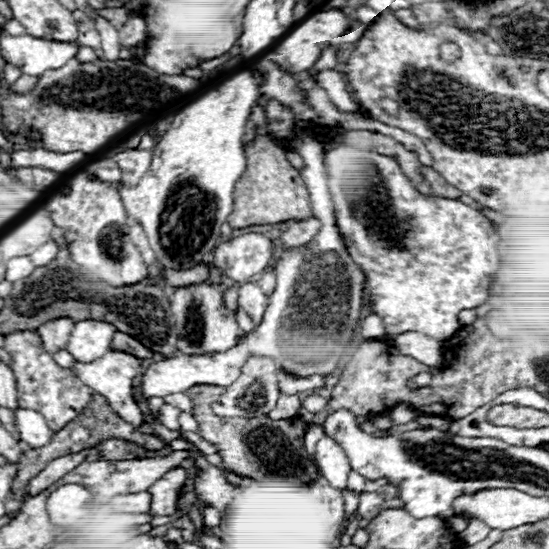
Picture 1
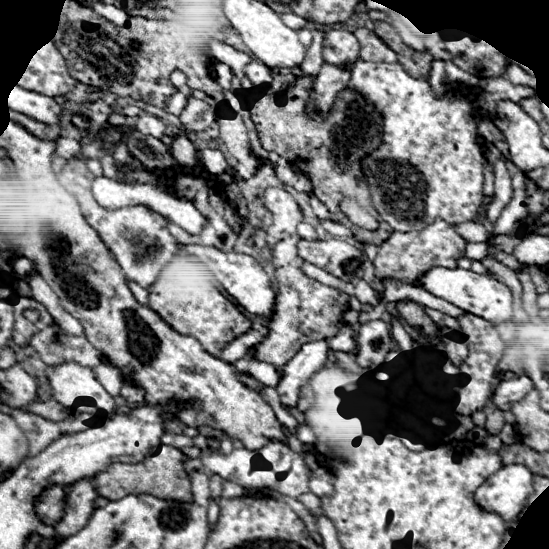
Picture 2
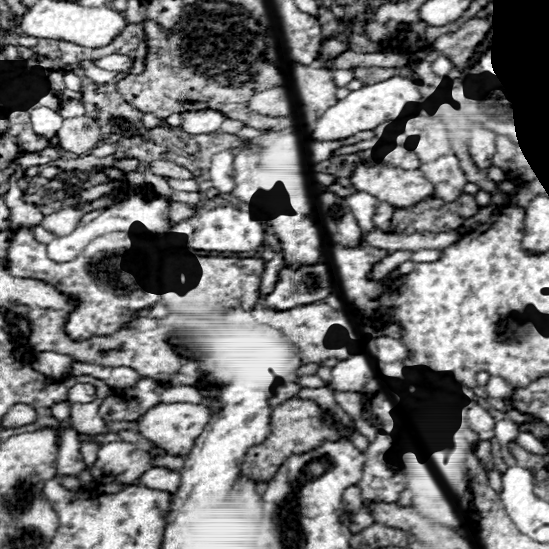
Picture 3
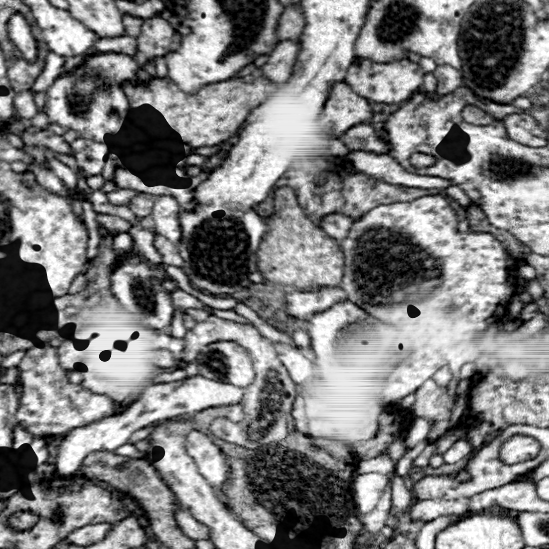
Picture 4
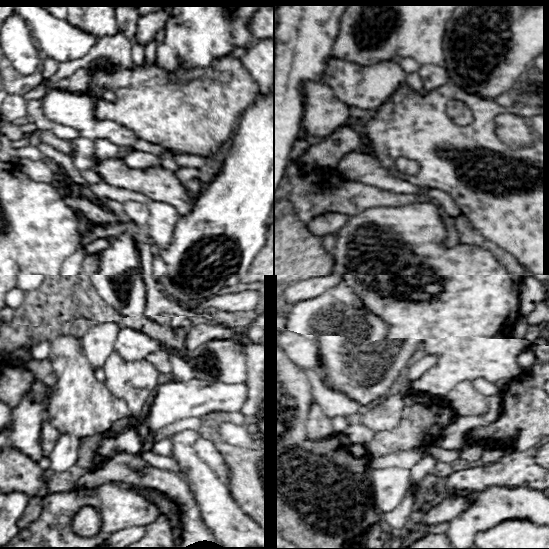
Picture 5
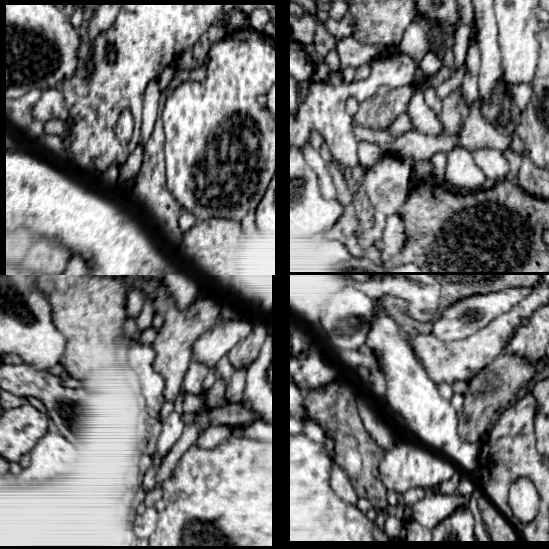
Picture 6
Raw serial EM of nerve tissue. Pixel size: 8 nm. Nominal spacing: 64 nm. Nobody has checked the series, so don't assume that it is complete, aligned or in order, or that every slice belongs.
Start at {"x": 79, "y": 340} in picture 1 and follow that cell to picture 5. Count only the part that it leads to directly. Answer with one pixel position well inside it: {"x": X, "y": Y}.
{"x": 131, "y": 344}

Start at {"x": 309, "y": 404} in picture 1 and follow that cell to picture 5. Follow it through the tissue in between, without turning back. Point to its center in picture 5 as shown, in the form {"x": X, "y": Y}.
{"x": 358, "y": 434}

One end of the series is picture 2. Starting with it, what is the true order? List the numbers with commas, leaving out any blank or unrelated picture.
2, 3, 6, 4, 5, 1

